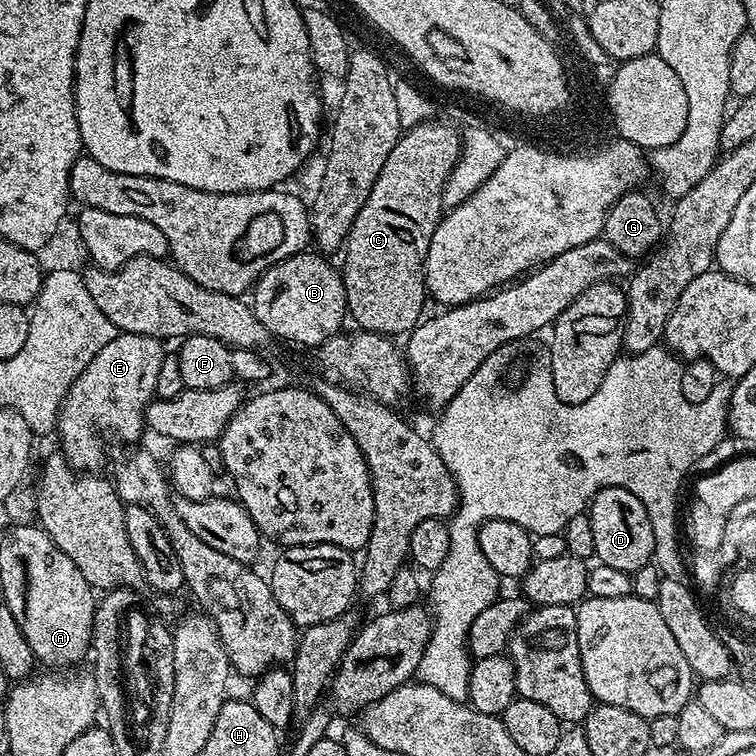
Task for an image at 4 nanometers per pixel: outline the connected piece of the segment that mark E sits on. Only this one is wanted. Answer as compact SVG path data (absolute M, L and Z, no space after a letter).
M120 332L91 358L90 364L78 375L65 394L56 427L62 444L61 453L73 468L88 474L101 471L104 440L100 436L117 436L132 446L146 432L144 413L156 396L158 370L162 370L166 355L164 347L154 336Z

